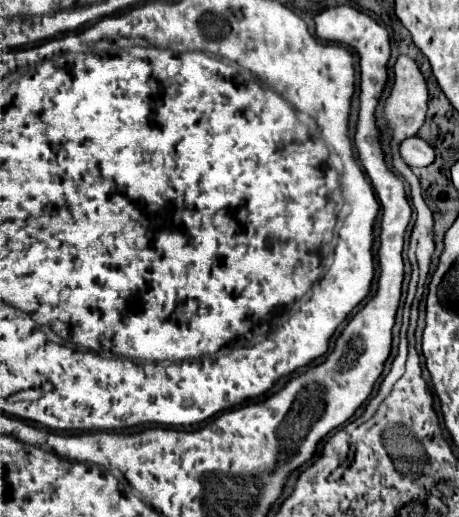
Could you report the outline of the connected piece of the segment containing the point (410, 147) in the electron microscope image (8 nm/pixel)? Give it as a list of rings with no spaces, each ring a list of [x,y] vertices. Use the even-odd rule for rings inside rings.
[[[412,136],[400,144],[400,156],[408,166],[428,166],[434,160],[434,150],[422,138]]]

